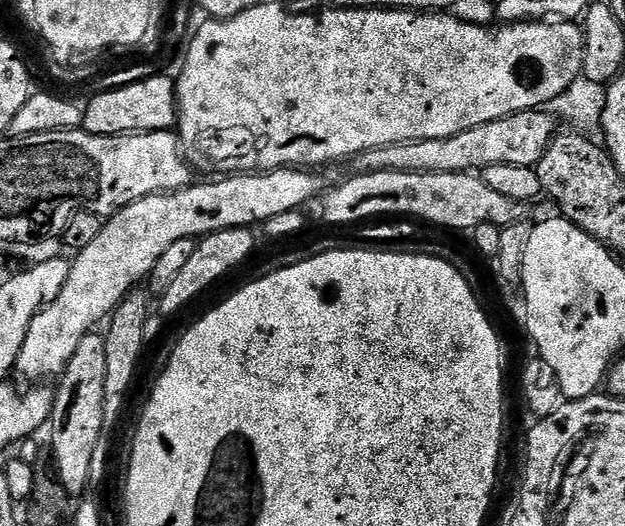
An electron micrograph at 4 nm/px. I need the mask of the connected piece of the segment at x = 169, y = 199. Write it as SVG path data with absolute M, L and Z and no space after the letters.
M282 168L280 170L266 170L264 172L246 172L232 176L221 176L216 180L198 181L181 190L170 190L168 194L152 194L140 198L129 206L124 206L119 213L112 215L109 222L81 251L77 259L72 259L67 276L67 284L55 296L50 306L45 306L31 320L31 328L27 328L27 340L23 340L23 348L17 357L16 373L33 380L49 380L49 377L60 376L65 373L65 365L75 356L75 348L79 348L79 340L83 336L94 333L97 325L104 323L117 309L117 305L128 298L136 282L144 283L152 274L159 256L176 244L178 240L187 238L200 239L206 234L214 234L220 230L236 230L238 228L253 228L258 224L270 220L281 212L291 212L308 207L312 198L322 193L321 178L317 172L310 172L305 168Z

